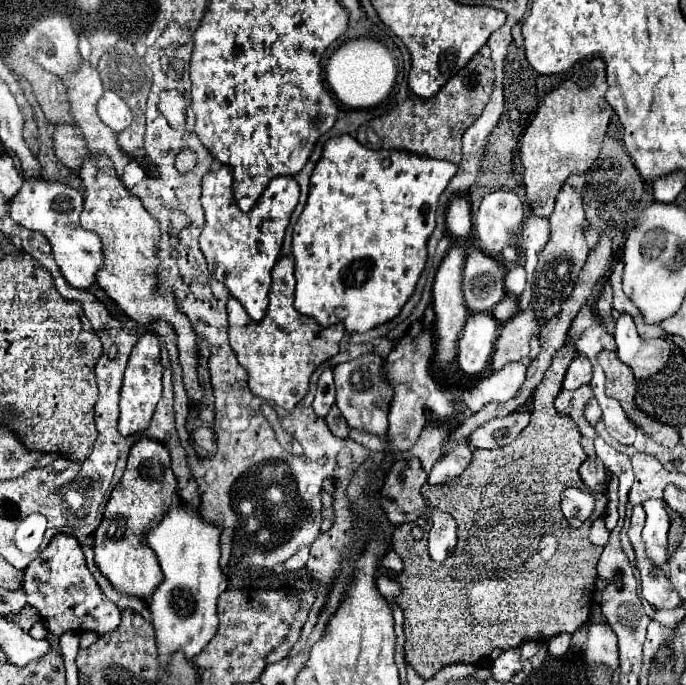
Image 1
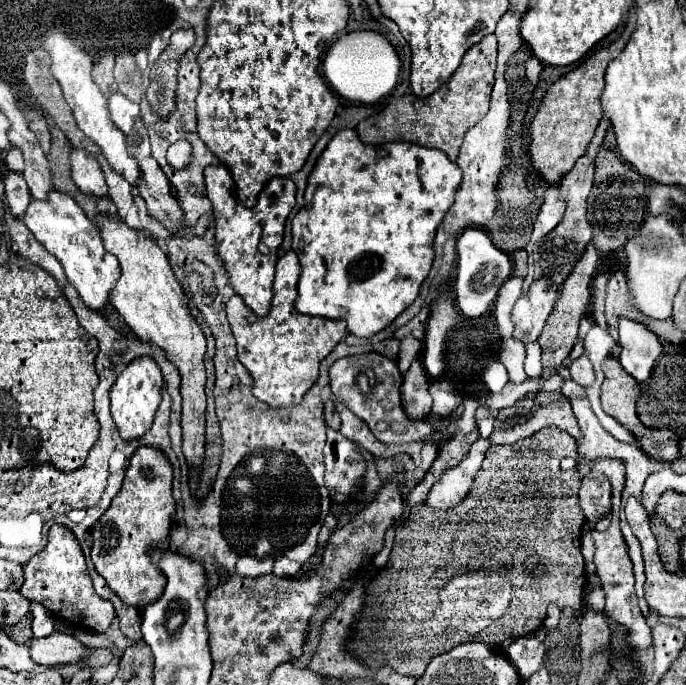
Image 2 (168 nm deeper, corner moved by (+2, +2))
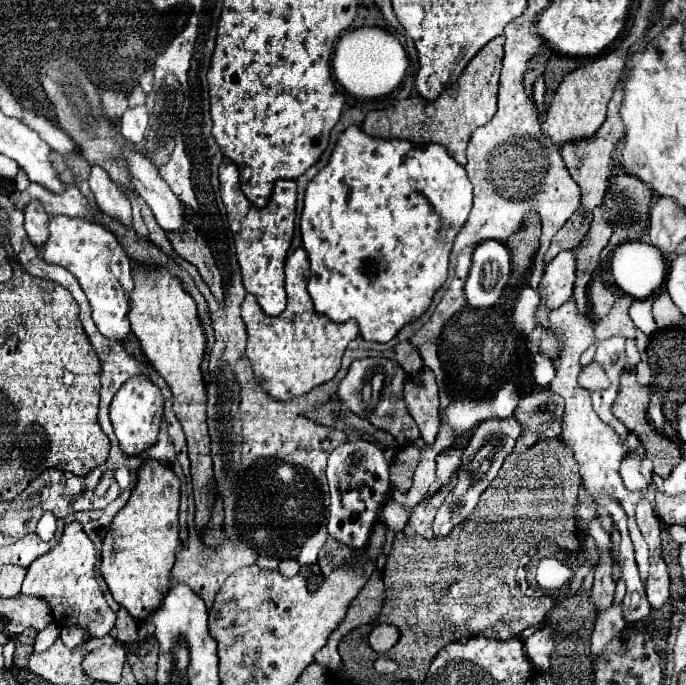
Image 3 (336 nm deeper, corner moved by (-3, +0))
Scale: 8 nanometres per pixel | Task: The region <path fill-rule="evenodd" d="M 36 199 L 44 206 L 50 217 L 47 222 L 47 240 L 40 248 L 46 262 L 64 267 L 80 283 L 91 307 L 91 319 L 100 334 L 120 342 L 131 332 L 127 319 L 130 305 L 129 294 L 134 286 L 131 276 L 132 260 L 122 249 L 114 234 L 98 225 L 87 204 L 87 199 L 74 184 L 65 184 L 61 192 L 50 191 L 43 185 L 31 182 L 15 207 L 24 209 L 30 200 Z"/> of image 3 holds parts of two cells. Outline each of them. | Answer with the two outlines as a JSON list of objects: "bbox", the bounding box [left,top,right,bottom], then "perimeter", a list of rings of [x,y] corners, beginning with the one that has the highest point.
[{"bbox":[15,182,95,221],"perimeter":[[[31,182],[24,192],[20,192],[20,198],[15,200],[15,207],[24,209],[30,200],[36,199],[44,206],[46,213],[53,215],[67,215],[68,217],[83,217],[83,219],[95,221],[95,216],[87,204],[87,199],[82,196],[80,190],[74,184],[65,184],[61,192],[50,191],[43,185]]]},{"bbox":[40,215,134,342],"perimeter":[[[53,215],[47,222],[47,240],[40,248],[46,262],[64,267],[80,283],[91,307],[91,319],[100,334],[120,342],[131,332],[127,319],[129,294],[134,286],[131,276],[132,260],[122,249],[114,234],[96,221]]]}]

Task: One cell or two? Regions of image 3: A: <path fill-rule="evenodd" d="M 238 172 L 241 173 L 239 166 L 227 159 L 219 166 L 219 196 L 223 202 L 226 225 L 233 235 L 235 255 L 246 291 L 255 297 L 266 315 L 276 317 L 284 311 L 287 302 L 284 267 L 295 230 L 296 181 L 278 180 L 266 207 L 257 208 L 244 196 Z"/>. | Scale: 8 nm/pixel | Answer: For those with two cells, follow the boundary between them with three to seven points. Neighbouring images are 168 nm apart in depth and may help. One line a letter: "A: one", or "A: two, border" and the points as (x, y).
A: one

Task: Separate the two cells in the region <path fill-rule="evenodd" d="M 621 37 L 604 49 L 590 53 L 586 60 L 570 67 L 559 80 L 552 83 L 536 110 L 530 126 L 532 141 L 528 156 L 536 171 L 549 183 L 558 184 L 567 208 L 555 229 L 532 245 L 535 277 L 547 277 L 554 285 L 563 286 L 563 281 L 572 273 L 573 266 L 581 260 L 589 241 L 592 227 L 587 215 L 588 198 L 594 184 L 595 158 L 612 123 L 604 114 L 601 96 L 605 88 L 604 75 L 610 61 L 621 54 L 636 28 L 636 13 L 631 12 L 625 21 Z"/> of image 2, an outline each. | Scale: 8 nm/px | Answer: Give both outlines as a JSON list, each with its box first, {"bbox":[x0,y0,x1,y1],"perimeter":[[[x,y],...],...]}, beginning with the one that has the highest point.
[{"bbox":[528,12,636,184],"perimeter":[[[631,12],[625,21],[625,29],[621,37],[604,49],[590,53],[586,60],[570,67],[559,80],[552,83],[536,110],[530,126],[532,141],[528,156],[536,171],[549,183],[558,184],[561,177],[568,173],[575,162],[583,157],[595,136],[597,126],[604,111],[601,96],[605,88],[604,75],[610,61],[621,54],[621,50],[629,42],[632,31],[636,28],[636,13]]]},{"bbox":[531,114,611,286],"perimeter":[[[603,114],[585,155],[575,162],[575,166],[568,173],[565,173],[564,177],[561,177],[558,185],[561,196],[567,201],[567,208],[555,229],[532,245],[531,251],[536,278],[547,277],[552,284],[563,286],[563,281],[569,276],[569,273],[572,273],[573,266],[577,261],[581,260],[585,247],[587,247],[589,241],[592,241],[592,227],[586,216],[588,198],[594,184],[595,158],[604,142],[603,140],[606,138],[606,134],[611,131],[611,128],[611,120],[607,115]]]}]

